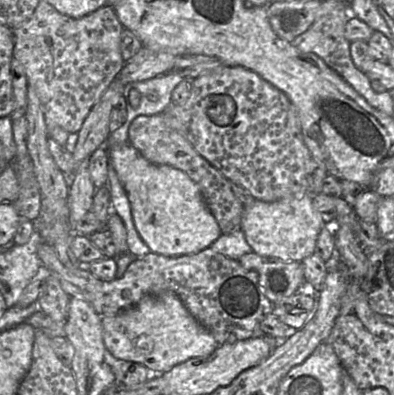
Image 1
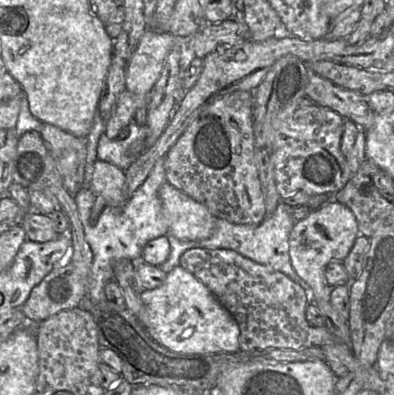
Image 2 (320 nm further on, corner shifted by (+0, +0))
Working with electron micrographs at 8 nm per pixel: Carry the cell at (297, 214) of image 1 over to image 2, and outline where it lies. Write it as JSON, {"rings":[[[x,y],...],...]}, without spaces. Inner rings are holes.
{"rings":[[[335,197],[307,218],[296,221],[289,237],[290,260],[298,276],[312,289],[314,301],[330,301],[331,287],[326,282],[325,269],[331,262],[342,262],[359,235],[353,212]]]}

